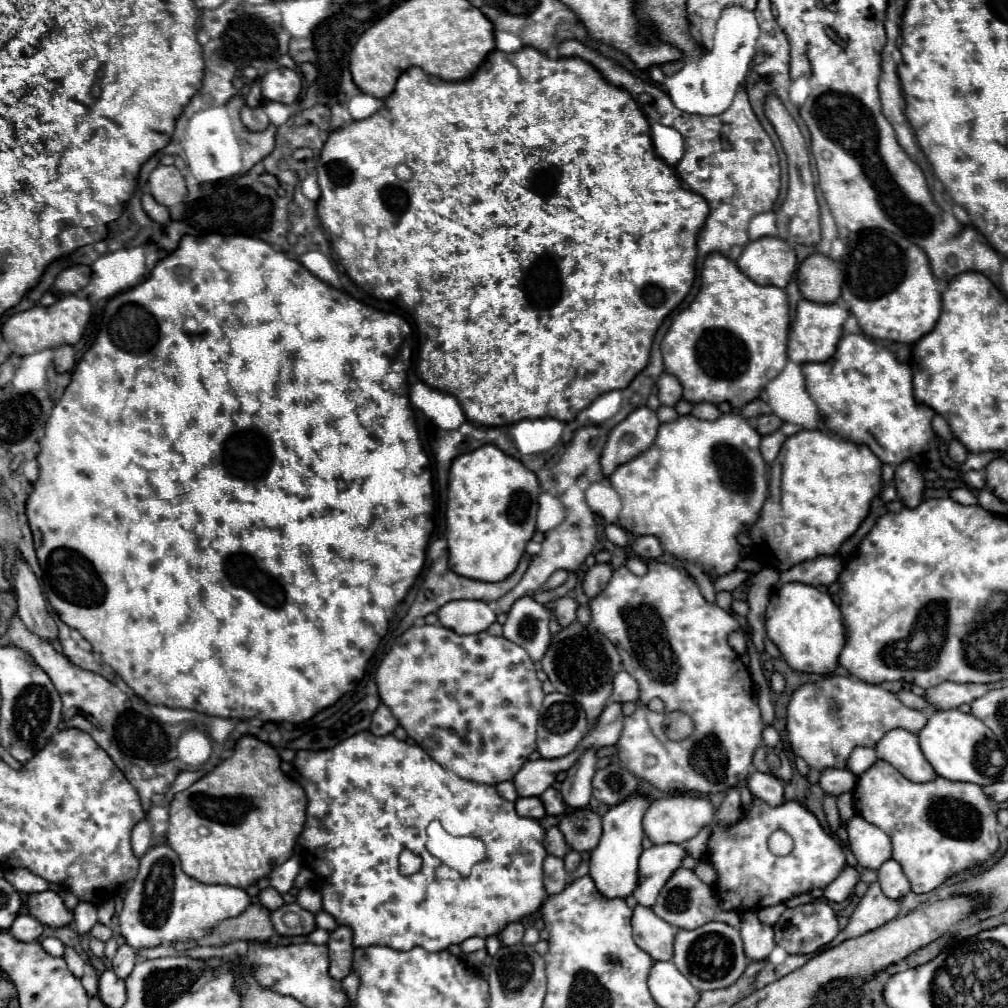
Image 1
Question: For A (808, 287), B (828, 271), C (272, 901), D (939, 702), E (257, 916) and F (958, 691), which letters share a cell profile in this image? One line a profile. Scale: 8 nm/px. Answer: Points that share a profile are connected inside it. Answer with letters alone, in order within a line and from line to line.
A B
C
D F
E

